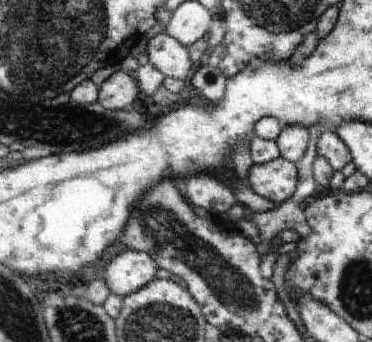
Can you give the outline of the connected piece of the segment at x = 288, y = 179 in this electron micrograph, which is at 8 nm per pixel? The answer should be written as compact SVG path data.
M278 157L263 165L252 165L245 181L253 193L280 205L294 194L297 170L292 163Z

